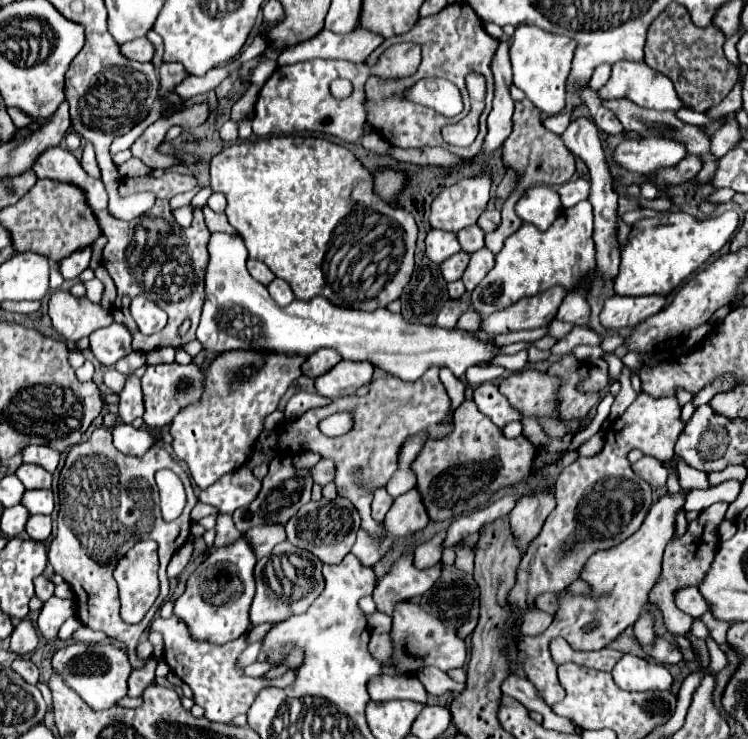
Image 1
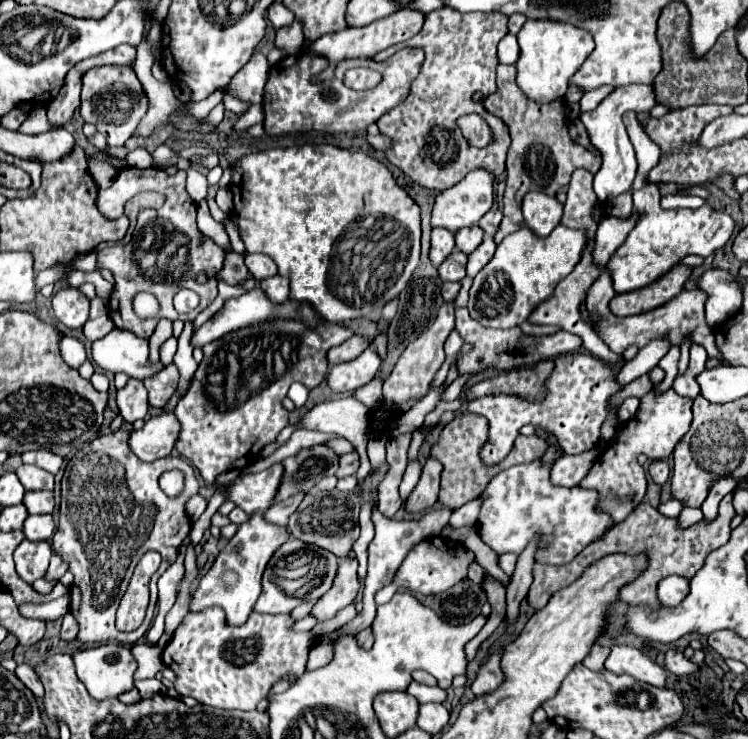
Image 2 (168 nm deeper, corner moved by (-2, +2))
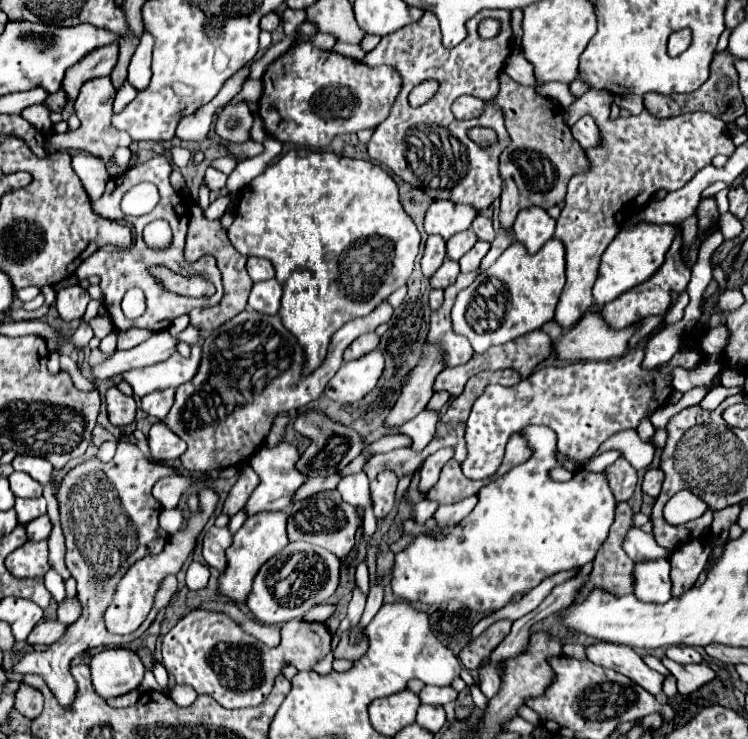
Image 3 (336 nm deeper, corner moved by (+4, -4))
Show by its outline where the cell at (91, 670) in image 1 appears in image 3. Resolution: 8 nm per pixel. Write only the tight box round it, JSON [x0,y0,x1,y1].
[90,648,144,700]

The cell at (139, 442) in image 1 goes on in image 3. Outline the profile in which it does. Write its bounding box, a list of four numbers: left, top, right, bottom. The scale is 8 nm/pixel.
[148,420,186,462]

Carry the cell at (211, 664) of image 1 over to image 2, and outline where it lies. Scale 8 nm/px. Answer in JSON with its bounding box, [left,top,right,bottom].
[162,606,316,710]

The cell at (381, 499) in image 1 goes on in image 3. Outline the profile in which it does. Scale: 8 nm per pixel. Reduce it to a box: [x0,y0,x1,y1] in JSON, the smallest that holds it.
[370,474,398,520]

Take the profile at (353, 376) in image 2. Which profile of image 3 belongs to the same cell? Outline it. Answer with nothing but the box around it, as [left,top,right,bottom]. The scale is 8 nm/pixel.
[326,350,384,404]

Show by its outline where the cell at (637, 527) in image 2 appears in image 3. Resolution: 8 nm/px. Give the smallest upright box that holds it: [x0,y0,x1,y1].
[574,502,634,604]

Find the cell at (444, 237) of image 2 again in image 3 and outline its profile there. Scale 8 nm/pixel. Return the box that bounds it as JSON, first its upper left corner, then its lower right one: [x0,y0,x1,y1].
[422,236,446,278]

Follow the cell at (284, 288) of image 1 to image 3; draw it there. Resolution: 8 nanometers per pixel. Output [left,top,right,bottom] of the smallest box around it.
[248,278,282,314]

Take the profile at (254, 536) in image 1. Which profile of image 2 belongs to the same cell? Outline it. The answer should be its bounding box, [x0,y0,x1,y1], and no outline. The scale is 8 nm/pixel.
[264,492,304,526]

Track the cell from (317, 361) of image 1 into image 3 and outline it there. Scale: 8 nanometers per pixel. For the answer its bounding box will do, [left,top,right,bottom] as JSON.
[344,332,380,362]

